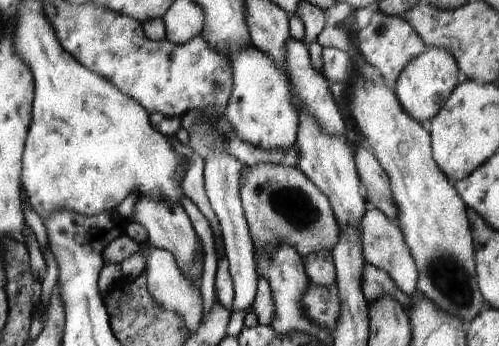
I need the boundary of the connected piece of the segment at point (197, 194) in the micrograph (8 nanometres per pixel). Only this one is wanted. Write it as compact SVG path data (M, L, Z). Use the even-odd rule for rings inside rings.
M169 137L175 151L189 159L189 167L183 179L182 188L185 196L190 198L197 206L199 211L204 214L209 221L213 235L221 241L222 233L218 217L215 215L204 186L204 159L201 159L197 153L191 151L189 145L181 144L176 137Z

